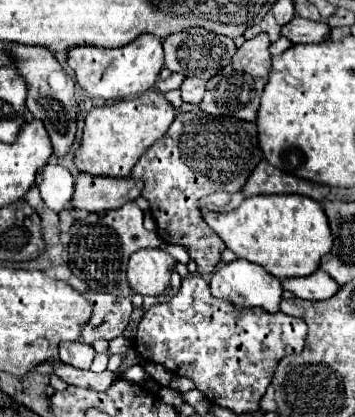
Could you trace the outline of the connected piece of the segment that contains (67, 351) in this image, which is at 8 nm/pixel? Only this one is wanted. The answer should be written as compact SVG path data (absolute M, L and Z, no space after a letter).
M81 341L59 345L59 359L69 365L75 365L77 369L89 369L93 363L93 357L95 357L93 347L85 345Z

